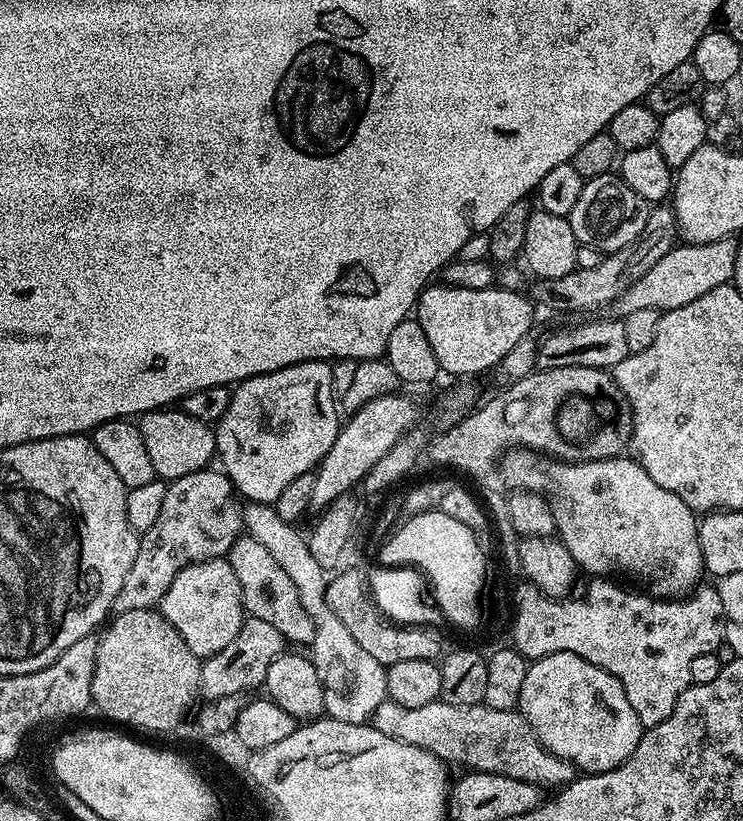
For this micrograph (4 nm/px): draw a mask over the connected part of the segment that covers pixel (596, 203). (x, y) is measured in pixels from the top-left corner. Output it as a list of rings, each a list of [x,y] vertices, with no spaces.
[[[607,174],[589,179],[585,183],[582,194],[578,194],[578,203],[574,205],[574,210],[567,218],[574,230],[577,245],[594,246],[599,252],[607,254],[622,250],[622,246],[630,246],[630,242],[634,242],[638,234],[642,234],[649,211],[649,204],[638,198],[638,194],[634,194],[634,190],[630,190],[630,186],[626,186],[626,182],[620,179],[619,175]]]

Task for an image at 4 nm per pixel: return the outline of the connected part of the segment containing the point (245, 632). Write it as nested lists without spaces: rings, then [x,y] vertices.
[[[248,616],[244,625],[238,630],[234,642],[226,646],[226,650],[218,650],[218,654],[207,657],[200,666],[200,696],[208,702],[215,702],[227,696],[239,697],[240,692],[248,692],[251,688],[259,689],[266,678],[266,670],[270,670],[270,662],[286,651],[286,641],[282,634],[270,622],[262,622],[262,618]]]

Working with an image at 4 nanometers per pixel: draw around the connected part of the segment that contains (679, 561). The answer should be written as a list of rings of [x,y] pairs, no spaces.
[[[518,448],[504,455],[504,459],[498,465],[498,472],[504,475],[504,480],[512,490],[523,489],[525,492],[537,492],[544,497],[544,501],[550,506],[550,510],[554,514],[554,522],[558,538],[568,547],[568,553],[574,558],[577,569],[584,568],[596,578],[608,578],[612,572],[633,572],[642,583],[648,584],[647,591],[657,598],[679,598],[697,587],[700,572],[705,571],[704,559],[702,558],[702,550],[698,542],[698,516],[692,511],[690,506],[686,506],[686,502],[682,502],[682,498],[678,498],[678,494],[670,494],[670,490],[662,490],[662,486],[658,486],[658,482],[654,482],[654,478],[650,478],[650,474],[646,474],[646,470],[642,470],[642,466],[636,460],[629,458],[627,455],[621,454],[610,458],[609,460],[554,460],[551,456],[543,455],[539,452],[532,451],[531,448]]]

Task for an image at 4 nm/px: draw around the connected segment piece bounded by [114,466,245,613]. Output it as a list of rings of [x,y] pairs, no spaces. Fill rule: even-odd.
[[[209,466],[168,484],[162,511],[154,526],[140,536],[134,566],[130,566],[130,574],[126,574],[122,590],[118,590],[114,605],[117,613],[156,608],[166,590],[170,590],[170,582],[174,582],[183,568],[203,560],[227,557],[234,542],[240,539],[245,531],[241,501],[228,473],[214,469]]]

